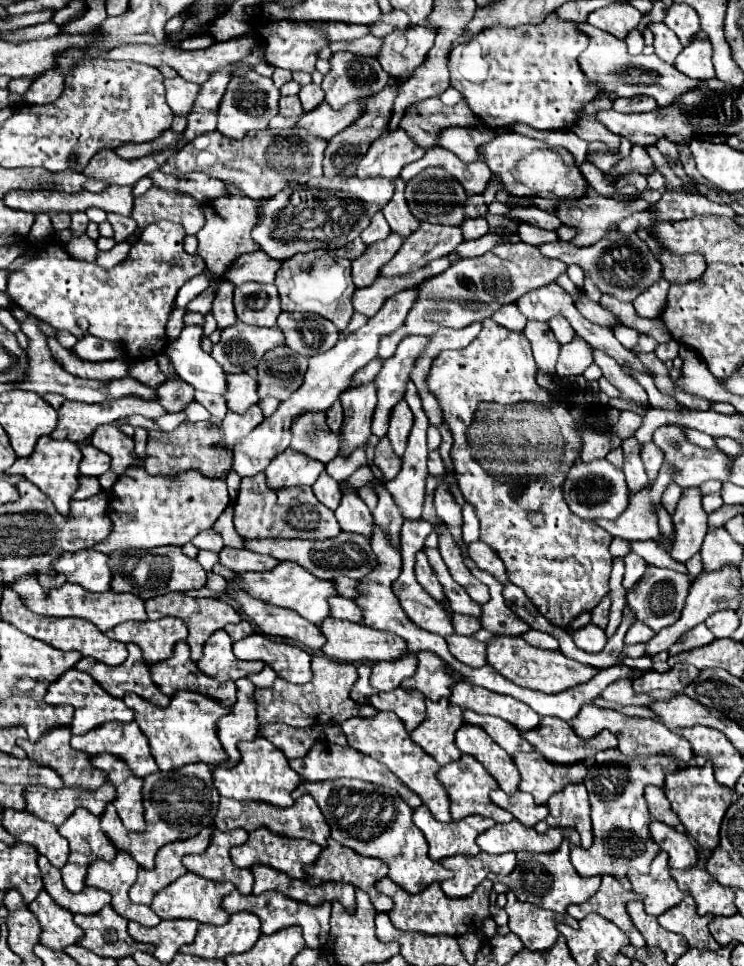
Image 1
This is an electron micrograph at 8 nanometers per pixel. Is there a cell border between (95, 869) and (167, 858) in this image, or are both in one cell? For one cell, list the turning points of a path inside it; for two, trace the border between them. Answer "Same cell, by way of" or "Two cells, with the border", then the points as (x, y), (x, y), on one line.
Two cells, with the border (140, 867), (140, 870), (138, 871), (137, 881), (135, 882), (135, 885), (130, 889), (129, 898), (134, 903), (137, 904), (151, 905)

